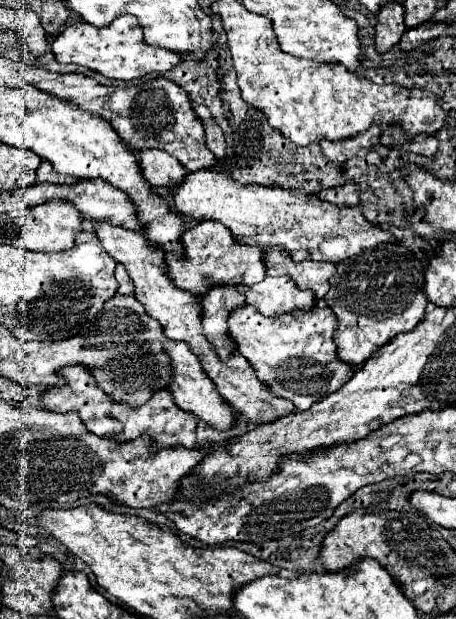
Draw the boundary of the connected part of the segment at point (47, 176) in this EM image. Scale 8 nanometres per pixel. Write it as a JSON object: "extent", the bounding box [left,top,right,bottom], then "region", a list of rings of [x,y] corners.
{"extent":[37,162,57,182],"region":[[[41,162],[41,166],[37,168],[37,180],[39,182],[57,182],[57,174],[53,172],[53,166],[49,166],[49,162]]]}

